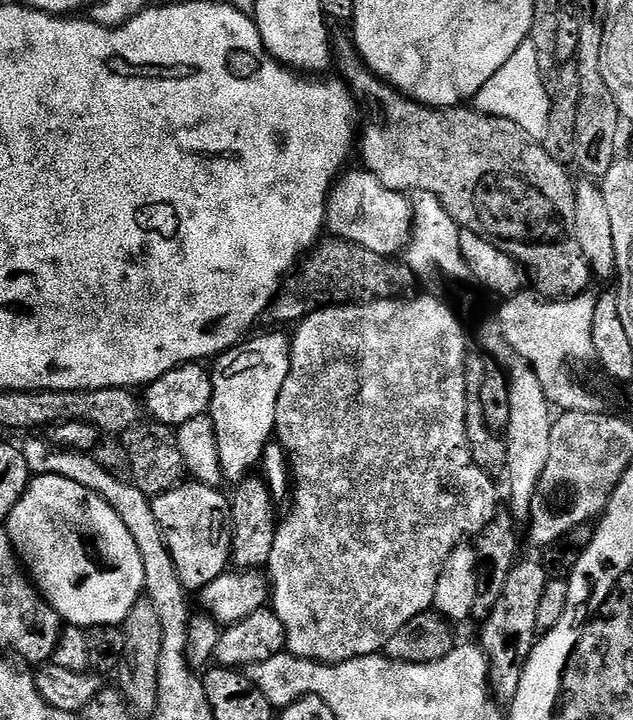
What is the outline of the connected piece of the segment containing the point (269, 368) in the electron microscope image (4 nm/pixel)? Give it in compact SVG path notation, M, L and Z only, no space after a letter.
M268 332L265 336L254 336L215 357L213 364L216 365L210 368L212 401L208 403L206 415L212 420L212 434L215 440L219 475L224 480L225 478L230 480L229 482L243 480L253 471L251 468L255 464L257 467L274 432L272 418L276 409L276 395L280 393L280 385L284 383L284 377L288 370L289 337L283 336L280 332Z

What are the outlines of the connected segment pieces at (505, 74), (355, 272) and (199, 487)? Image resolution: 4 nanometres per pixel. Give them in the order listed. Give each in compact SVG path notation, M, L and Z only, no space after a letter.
M532 42L520 44L518 50L510 54L506 66L502 66L502 70L494 73L474 98L475 111L486 116L497 116L499 120L510 121L528 138L541 135L549 106L545 79L538 66L538 58L534 55L536 47L537 45Z
M324 238L297 263L270 304L270 313L280 324L295 325L312 312L338 304L386 300L397 295L393 261L344 240Z
M181 482L169 492L151 497L150 516L163 537L180 585L185 590L199 590L229 565L226 547L226 496L215 492L211 484Z

